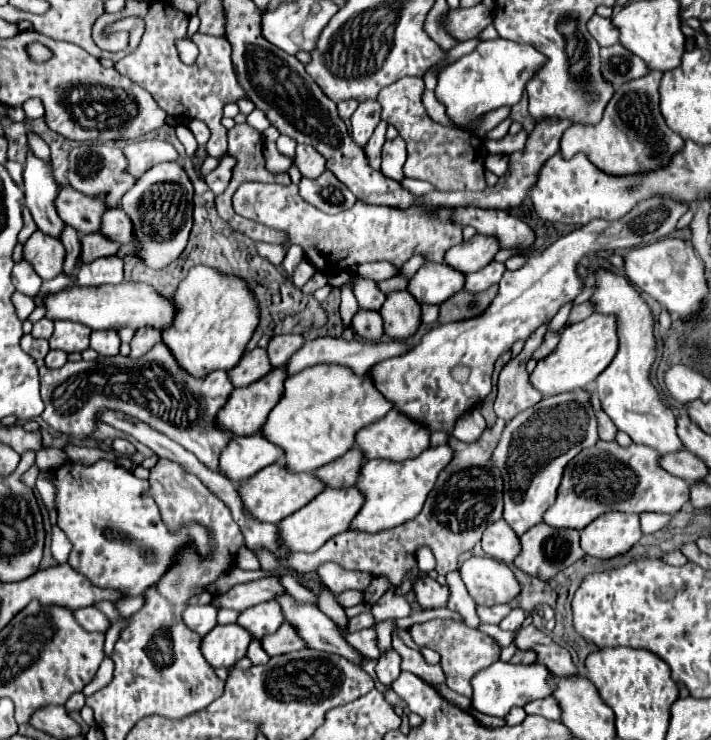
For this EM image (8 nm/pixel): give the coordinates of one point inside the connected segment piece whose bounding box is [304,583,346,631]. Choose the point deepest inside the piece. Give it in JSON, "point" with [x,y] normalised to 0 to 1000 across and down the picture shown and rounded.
{"point":[460,816]}

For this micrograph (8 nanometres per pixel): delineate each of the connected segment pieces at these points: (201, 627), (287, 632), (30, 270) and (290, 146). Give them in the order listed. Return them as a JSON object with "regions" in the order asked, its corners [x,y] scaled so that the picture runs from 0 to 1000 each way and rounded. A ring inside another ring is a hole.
{"regions":[[[[270,818],[267,823],[259,826],[259,839],[262,845],[276,853],[278,858],[290,858],[295,850],[304,847],[304,823],[298,818]]],[[[397,842],[388,855],[368,861],[366,869],[368,869],[368,877],[380,888],[411,882],[411,880],[422,880],[422,877],[430,874],[430,869],[425,866],[425,861],[419,861],[419,853],[408,842]]],[[[31,350],[20,358],[17,382],[20,382],[23,393],[42,399],[42,401],[51,401],[59,388],[59,377],[53,374],[53,369],[48,369],[48,361],[37,350]]],[[[394,182],[391,185],[391,191],[388,191],[388,199],[397,204],[397,207],[402,207],[402,209],[408,209],[408,212],[414,212],[414,201],[416,201],[416,191],[411,188],[411,185],[405,185],[405,182]]]]}

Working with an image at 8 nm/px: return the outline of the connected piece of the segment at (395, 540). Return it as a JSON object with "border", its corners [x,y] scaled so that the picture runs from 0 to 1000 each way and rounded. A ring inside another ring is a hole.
{"border":[[[698,569],[695,577],[684,577],[672,596],[653,599],[641,591],[630,591],[633,607],[639,607],[639,623],[622,634],[616,642],[616,650],[610,661],[605,664],[594,691],[588,699],[557,709],[554,715],[543,715],[537,720],[501,720],[501,718],[484,718],[475,726],[467,726],[442,747],[411,747],[402,753],[402,758],[391,758],[383,747],[374,747],[374,742],[360,742],[357,750],[366,758],[368,772],[383,769],[416,769],[416,772],[442,772],[456,761],[475,761],[481,769],[489,772],[512,772],[526,780],[543,777],[557,793],[563,791],[565,780],[577,774],[582,780],[588,774],[585,769],[585,742],[591,736],[605,736],[610,745],[616,774],[627,777],[641,769],[644,753],[653,745],[661,745],[675,728],[681,715],[686,712],[686,704],[695,707],[706,699],[706,645],[700,636],[689,628],[689,615],[706,588],[709,569]]]}

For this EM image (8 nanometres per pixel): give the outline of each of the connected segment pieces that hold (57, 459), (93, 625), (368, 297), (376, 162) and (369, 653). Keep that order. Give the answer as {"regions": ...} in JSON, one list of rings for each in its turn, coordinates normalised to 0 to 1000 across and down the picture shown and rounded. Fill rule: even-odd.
{"regions":[[[[65,604],[51,612],[49,627],[56,635],[82,631],[96,623],[97,619],[87,607],[76,604]]],[[[132,820],[107,823],[104,834],[115,845],[115,850],[121,850],[121,853],[143,853],[143,855],[149,855],[149,850],[152,850],[152,836],[146,834],[146,828],[141,828]]],[[[501,377],[501,385],[498,385],[498,399],[504,404],[504,412],[509,418],[526,418],[526,420],[534,420],[543,401],[529,391],[529,382],[520,380],[520,377]]],[[[534,164],[532,172],[529,172],[529,177],[523,180],[520,191],[515,193],[515,201],[512,201],[512,207],[515,207],[518,218],[520,218],[520,226],[529,228],[529,231],[534,228],[534,204],[537,204],[537,196],[540,196],[543,172],[546,172],[546,166],[543,164]]],[[[526,847],[501,853],[501,855],[489,855],[487,864],[492,866],[492,872],[498,877],[504,877],[518,891],[532,891],[534,888],[534,877],[532,877],[532,864],[529,864],[529,850]]]]}

